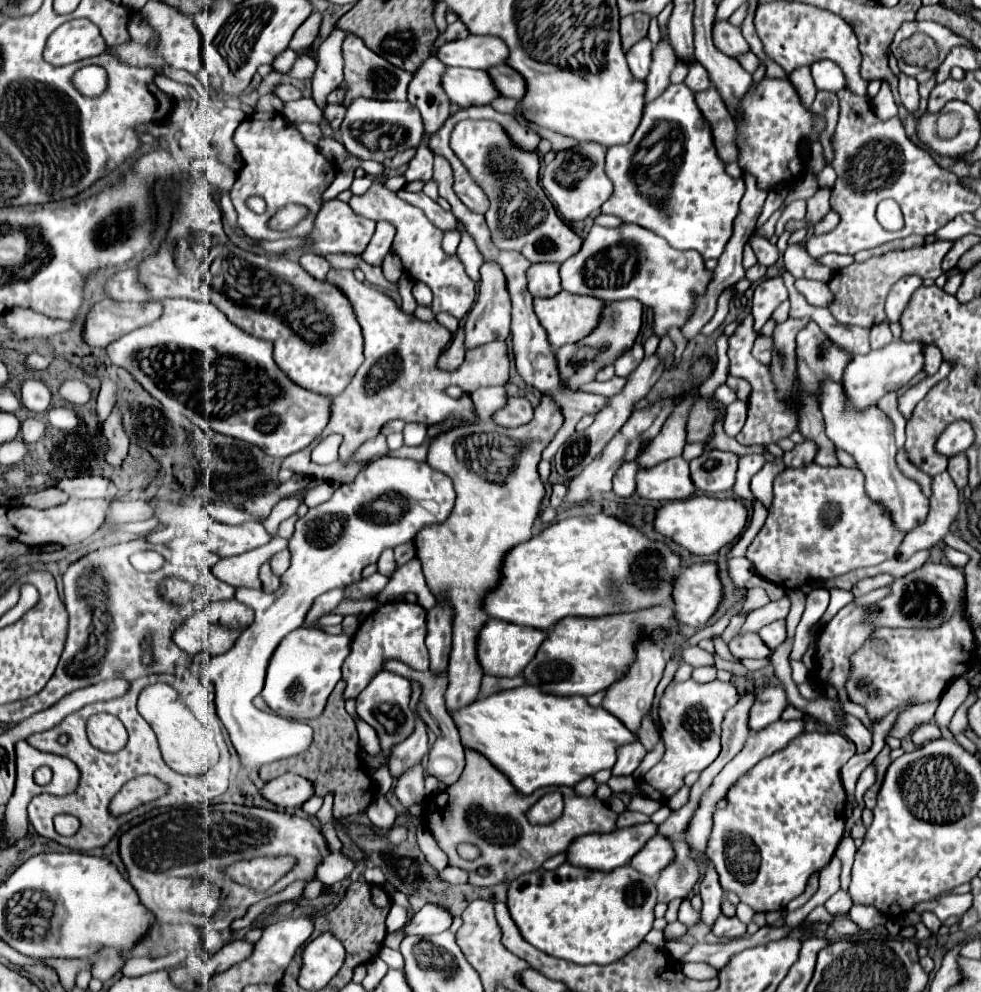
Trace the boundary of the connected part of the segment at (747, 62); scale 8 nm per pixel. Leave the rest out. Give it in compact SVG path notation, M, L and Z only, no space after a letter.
M745 53L745 55L741 55L741 57L739 57L739 63L741 63L743 69L749 71L749 73L755 73L757 67L761 65L761 61L759 61L753 53Z

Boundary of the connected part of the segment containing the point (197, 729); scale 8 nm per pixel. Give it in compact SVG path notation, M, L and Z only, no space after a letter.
M155 683L139 695L139 713L153 727L165 763L183 775L201 775L207 763L215 765L219 761L219 747L215 735L209 735L209 729L203 727L195 715L181 703L177 691L167 683Z

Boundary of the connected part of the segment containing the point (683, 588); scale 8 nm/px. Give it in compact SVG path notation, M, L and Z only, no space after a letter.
M695 563L685 567L675 579L673 615L679 623L701 627L717 611L721 601L721 583L715 563Z

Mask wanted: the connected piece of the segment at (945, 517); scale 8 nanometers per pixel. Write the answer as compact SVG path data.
M939 473L933 477L933 497L931 497L931 511L927 521L905 535L901 543L897 559L908 560L916 552L929 549L935 543L943 541L943 535L951 527L957 511L959 511L959 495L953 479L949 473Z

